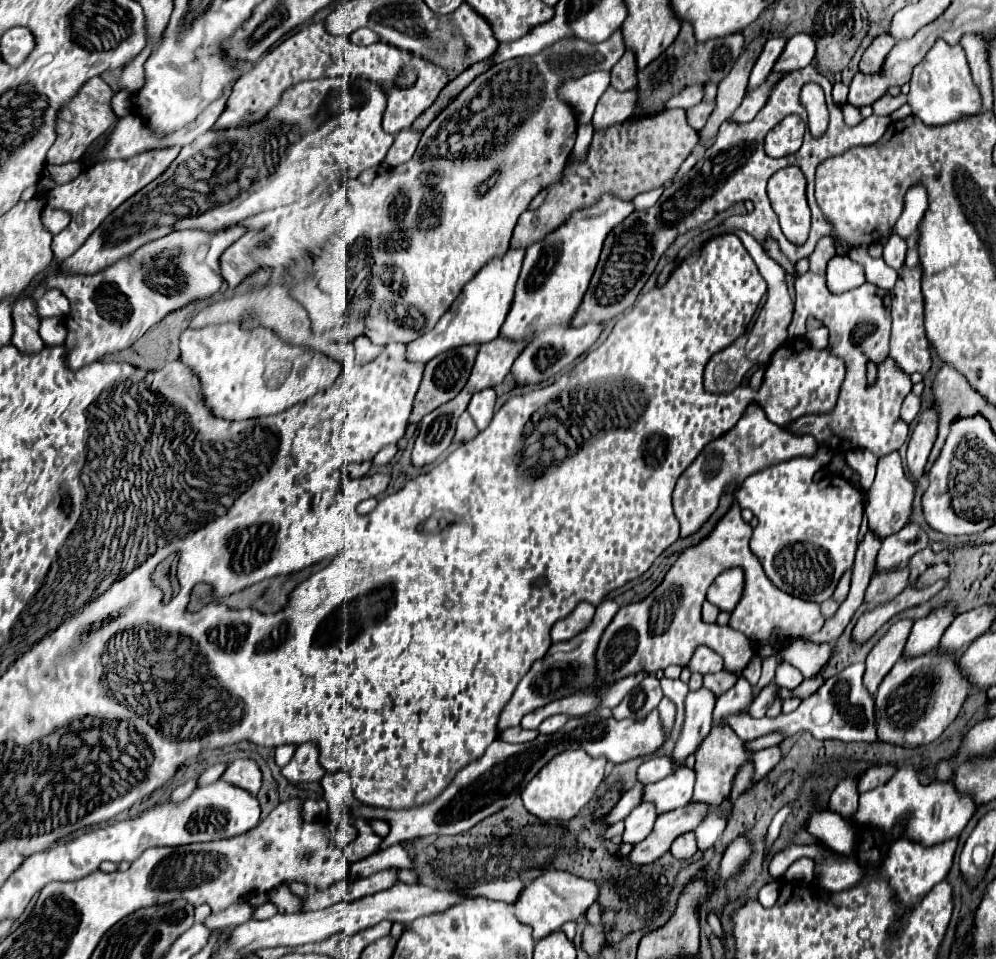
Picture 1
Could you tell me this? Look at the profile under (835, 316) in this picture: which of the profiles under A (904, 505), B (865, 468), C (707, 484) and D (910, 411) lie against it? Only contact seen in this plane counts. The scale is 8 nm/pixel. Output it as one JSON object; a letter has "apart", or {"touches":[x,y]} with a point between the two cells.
{"A":{"touches":[888,453]},"B":{"touches":[864,449]},"C":{"touches":[804,434]},"D":{"touches":[900,410]}}

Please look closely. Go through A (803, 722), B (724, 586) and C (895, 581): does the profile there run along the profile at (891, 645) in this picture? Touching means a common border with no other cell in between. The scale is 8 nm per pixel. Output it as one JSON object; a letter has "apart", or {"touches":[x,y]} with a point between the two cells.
{"A":{"touches":[863,683]},"B":"apart","C":"apart"}

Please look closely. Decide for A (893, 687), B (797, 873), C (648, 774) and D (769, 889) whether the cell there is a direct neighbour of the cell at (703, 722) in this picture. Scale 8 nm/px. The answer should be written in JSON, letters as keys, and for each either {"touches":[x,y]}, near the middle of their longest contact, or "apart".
{"A":"apart","B":"apart","C":{"touches":[671,762]},"D":"apart"}

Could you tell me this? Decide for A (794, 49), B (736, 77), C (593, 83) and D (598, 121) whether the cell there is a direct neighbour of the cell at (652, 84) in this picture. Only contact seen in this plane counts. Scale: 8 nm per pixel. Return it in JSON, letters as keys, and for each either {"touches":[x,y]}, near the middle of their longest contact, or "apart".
{"A":"apart","B":{"touches":[733,65]},"C":"apart","D":{"touches":[638,101]}}

